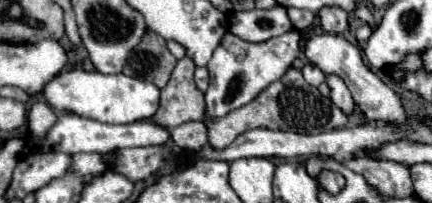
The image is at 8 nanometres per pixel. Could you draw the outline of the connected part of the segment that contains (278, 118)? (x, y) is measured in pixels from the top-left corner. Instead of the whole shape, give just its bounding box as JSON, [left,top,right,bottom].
[209,68,347,150]

